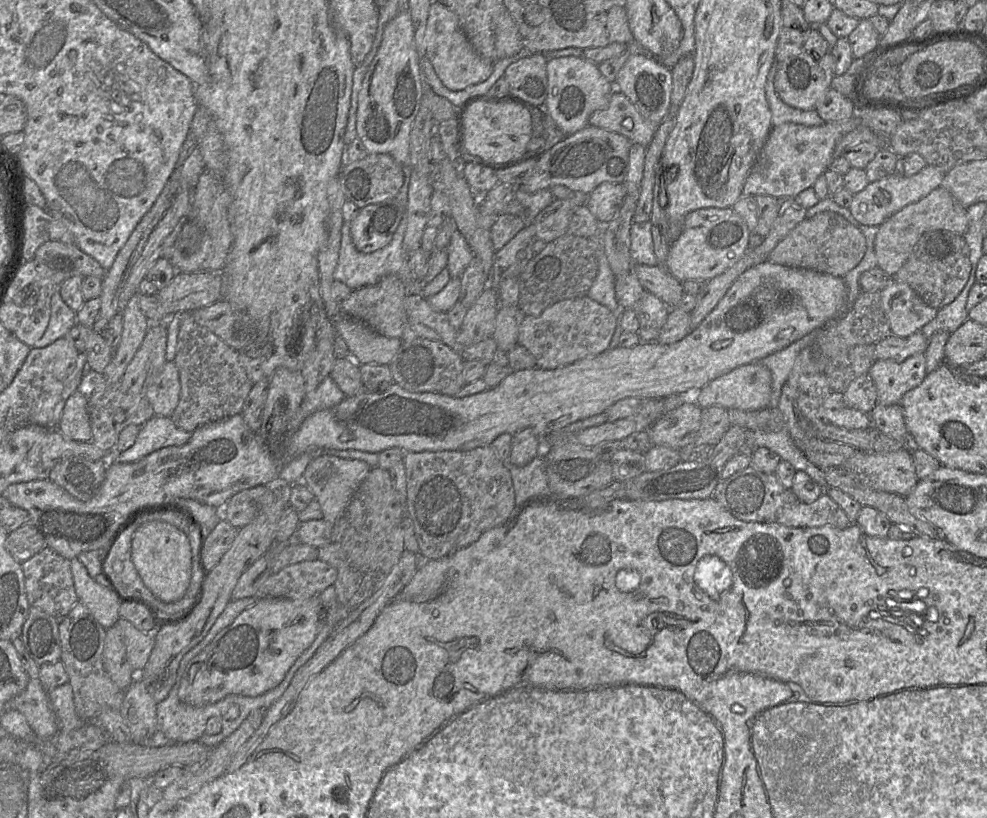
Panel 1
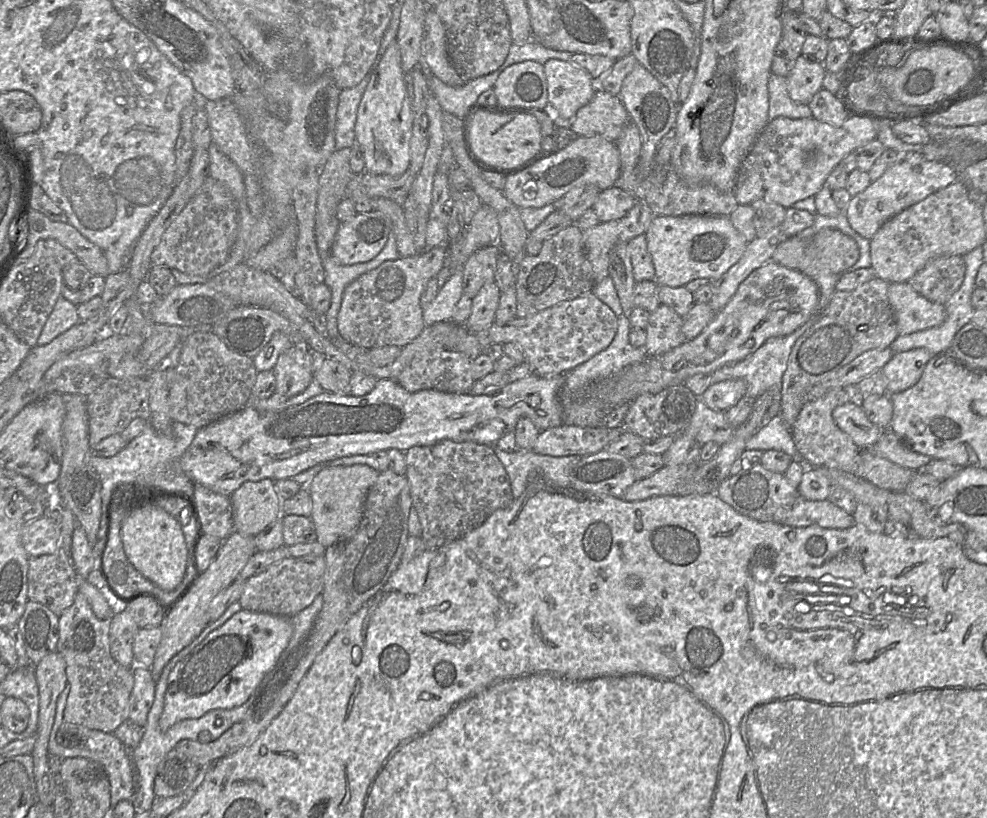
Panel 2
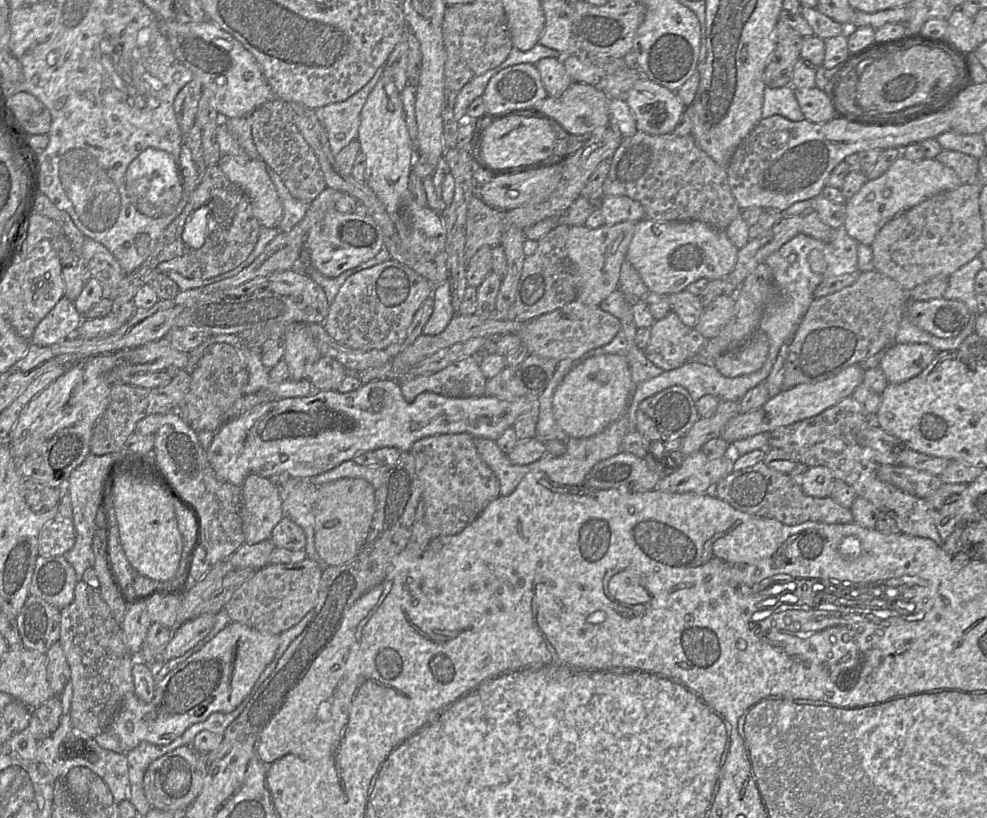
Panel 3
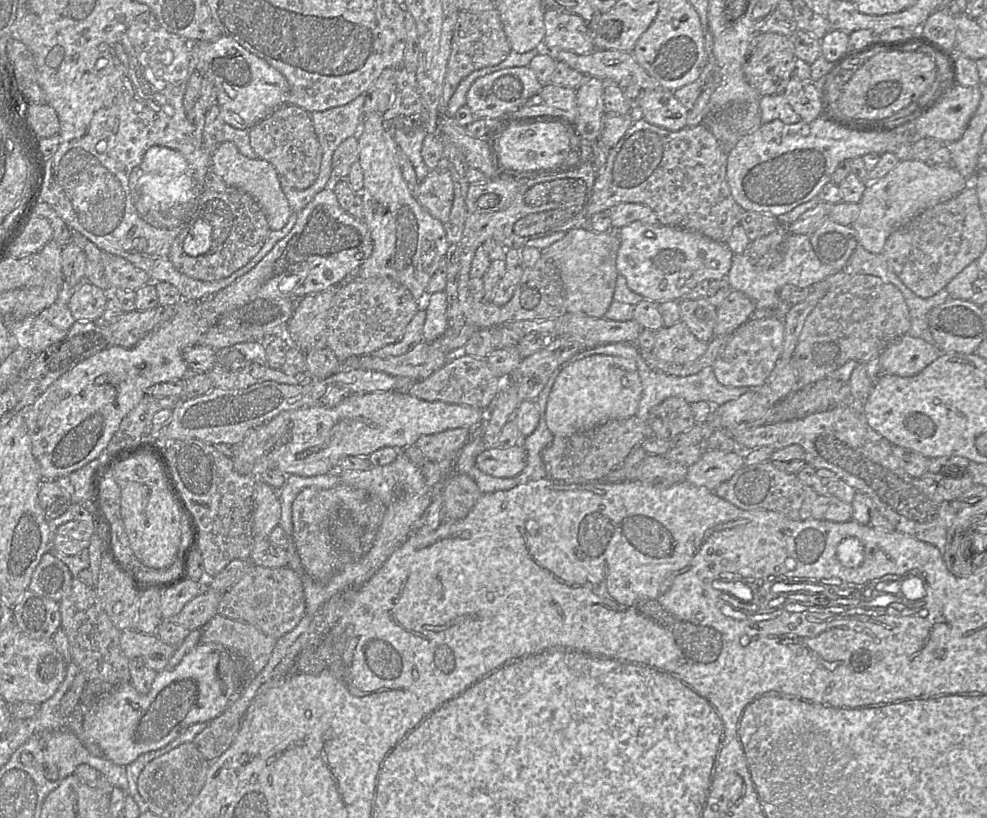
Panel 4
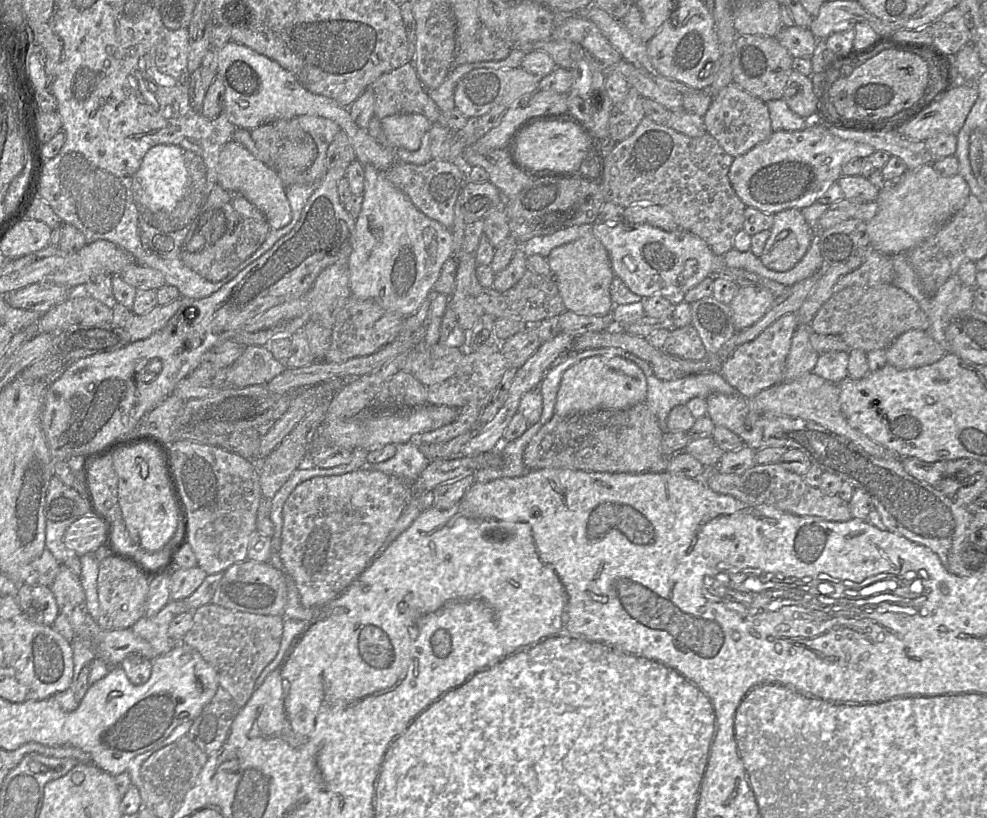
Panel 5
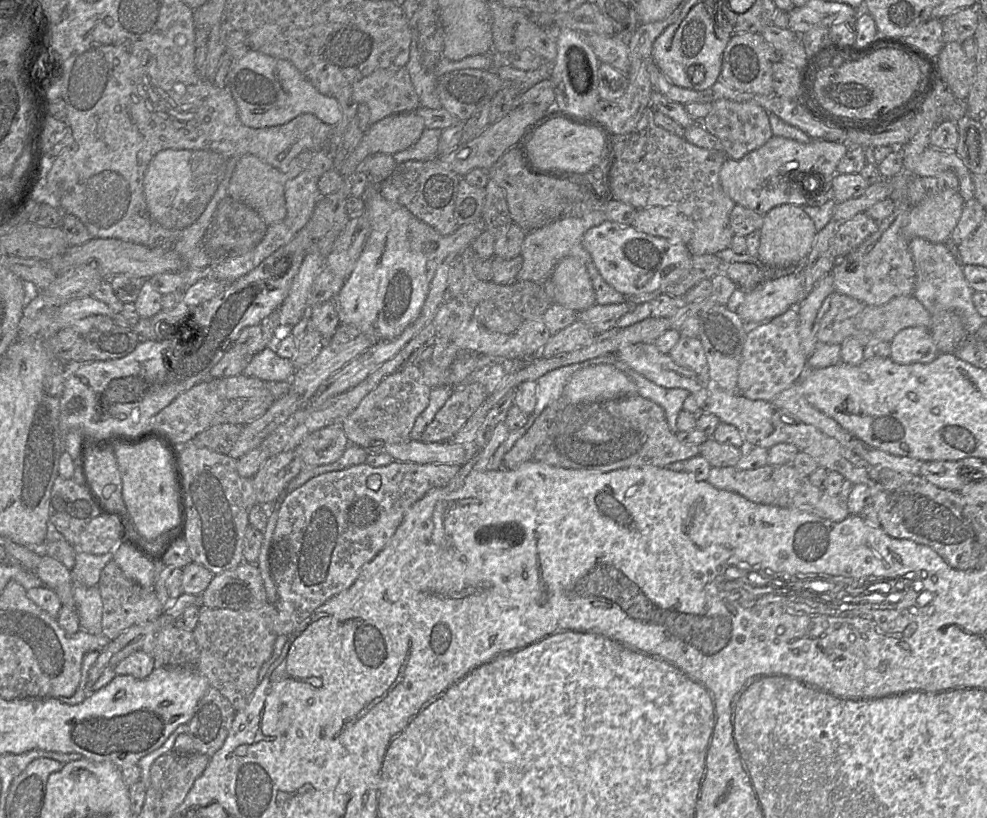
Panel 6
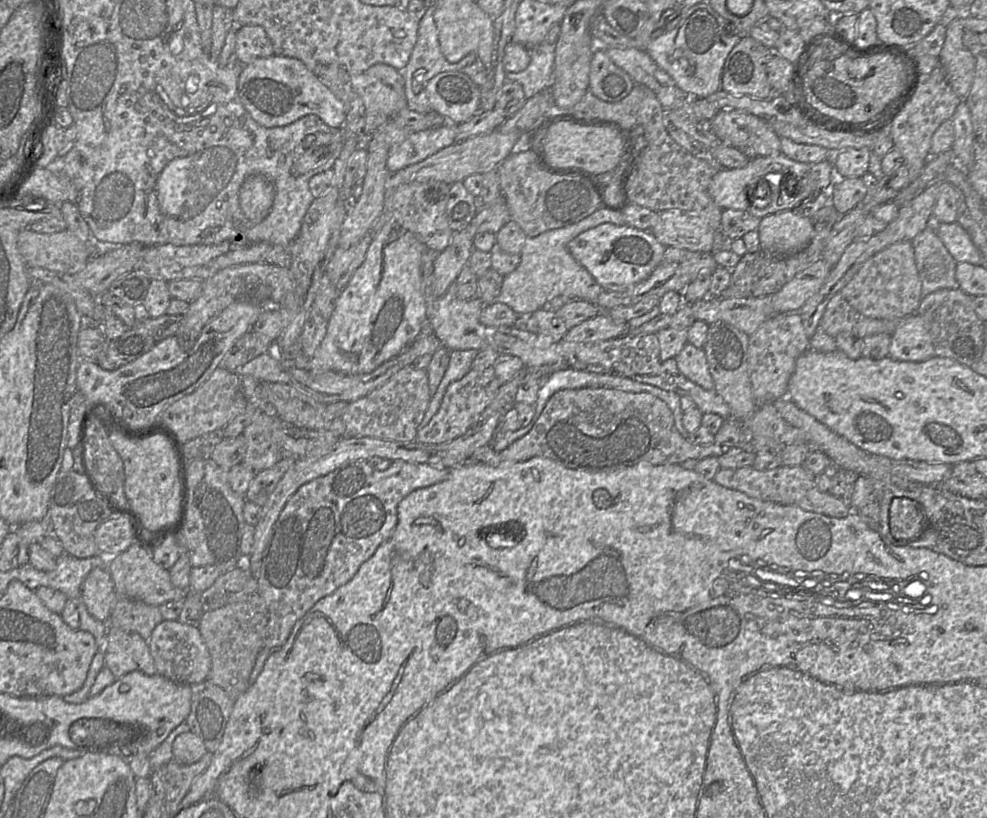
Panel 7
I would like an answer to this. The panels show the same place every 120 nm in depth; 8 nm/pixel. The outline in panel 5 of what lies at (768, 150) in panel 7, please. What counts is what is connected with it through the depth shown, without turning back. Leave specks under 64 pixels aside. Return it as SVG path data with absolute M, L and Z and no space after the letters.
M733 82L713 97L704 115L704 123L707 133L734 158L745 154L773 132L766 103Z

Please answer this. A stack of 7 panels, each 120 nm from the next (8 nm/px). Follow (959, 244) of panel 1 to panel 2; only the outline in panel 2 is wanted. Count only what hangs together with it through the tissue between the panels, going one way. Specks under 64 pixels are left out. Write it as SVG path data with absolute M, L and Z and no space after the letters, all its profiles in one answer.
M938 256L929 260L907 283L928 300L944 305L961 287L965 271L963 256Z

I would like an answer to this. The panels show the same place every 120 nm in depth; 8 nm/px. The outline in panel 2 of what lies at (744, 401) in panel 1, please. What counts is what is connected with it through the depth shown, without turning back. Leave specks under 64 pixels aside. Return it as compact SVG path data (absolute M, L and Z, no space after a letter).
M743 379L725 380L710 385L697 397L712 410L725 411L746 396L747 384Z

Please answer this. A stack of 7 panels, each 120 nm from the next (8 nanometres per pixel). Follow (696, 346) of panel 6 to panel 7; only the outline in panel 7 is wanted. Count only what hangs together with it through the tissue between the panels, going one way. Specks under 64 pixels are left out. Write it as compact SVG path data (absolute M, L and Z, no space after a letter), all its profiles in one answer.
M687 342L675 360L678 369L690 381L705 390L714 390L715 385L709 372L704 349Z

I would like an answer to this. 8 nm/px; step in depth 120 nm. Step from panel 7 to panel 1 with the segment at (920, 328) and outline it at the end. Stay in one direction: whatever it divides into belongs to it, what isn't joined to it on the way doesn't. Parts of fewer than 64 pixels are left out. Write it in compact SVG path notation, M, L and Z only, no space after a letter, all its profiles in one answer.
M925 353L912 355L902 362L878 360L868 372L877 390L877 403L900 404L902 397L919 386L927 375Z

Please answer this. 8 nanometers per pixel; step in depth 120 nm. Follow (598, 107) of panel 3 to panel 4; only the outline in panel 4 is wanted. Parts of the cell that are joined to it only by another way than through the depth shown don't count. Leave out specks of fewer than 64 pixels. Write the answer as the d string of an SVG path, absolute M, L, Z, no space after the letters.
M555 84L544 85L537 95L510 115L533 116L541 114L564 117L577 129L578 106L576 90Z

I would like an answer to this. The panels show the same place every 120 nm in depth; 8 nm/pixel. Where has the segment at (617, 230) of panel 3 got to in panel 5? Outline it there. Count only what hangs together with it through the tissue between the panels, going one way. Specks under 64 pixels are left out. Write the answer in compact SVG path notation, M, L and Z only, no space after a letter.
M593 233L552 249L548 263L566 311L584 316L611 313L614 304L610 296L610 285L615 275L607 250Z

